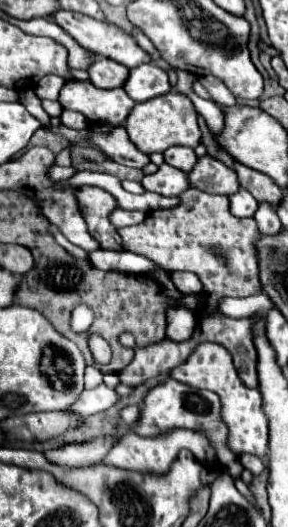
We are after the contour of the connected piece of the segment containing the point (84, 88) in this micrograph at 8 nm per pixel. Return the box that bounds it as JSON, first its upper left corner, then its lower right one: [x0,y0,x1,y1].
[58,79,134,125]

